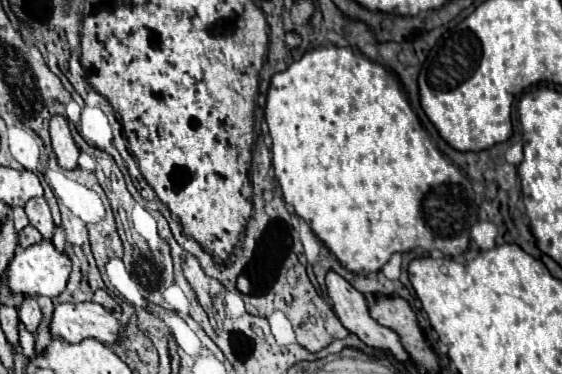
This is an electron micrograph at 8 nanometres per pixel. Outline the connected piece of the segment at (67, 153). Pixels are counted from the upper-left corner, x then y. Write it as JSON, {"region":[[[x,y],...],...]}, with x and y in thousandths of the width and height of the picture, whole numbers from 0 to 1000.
{"region":[[[96,310],[89,321],[89,369],[93,369],[93,401],[100,412],[103,444],[114,455],[132,455],[139,444],[139,390],[128,374],[121,321],[110,310]]]}

